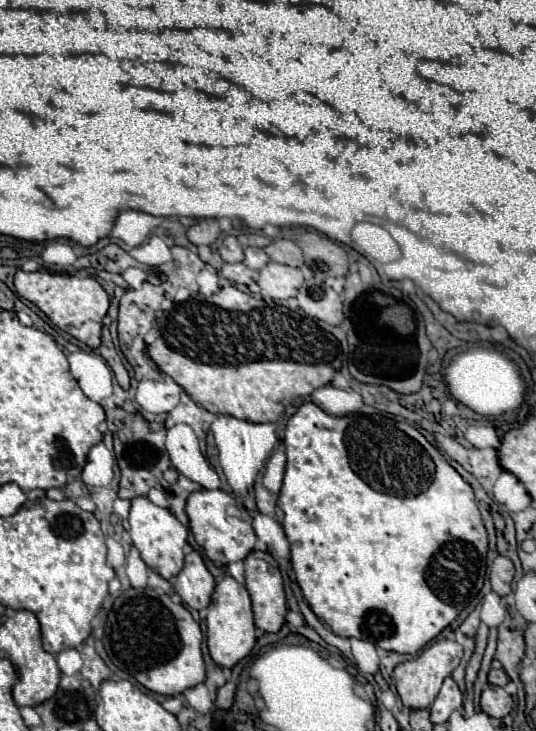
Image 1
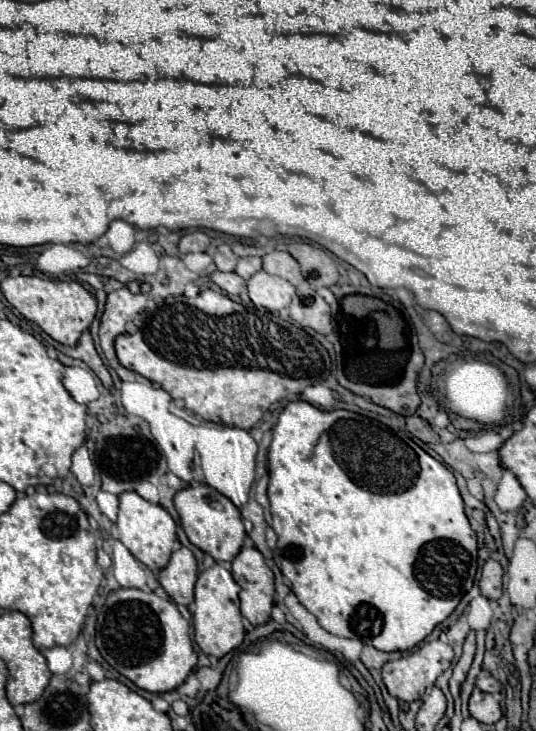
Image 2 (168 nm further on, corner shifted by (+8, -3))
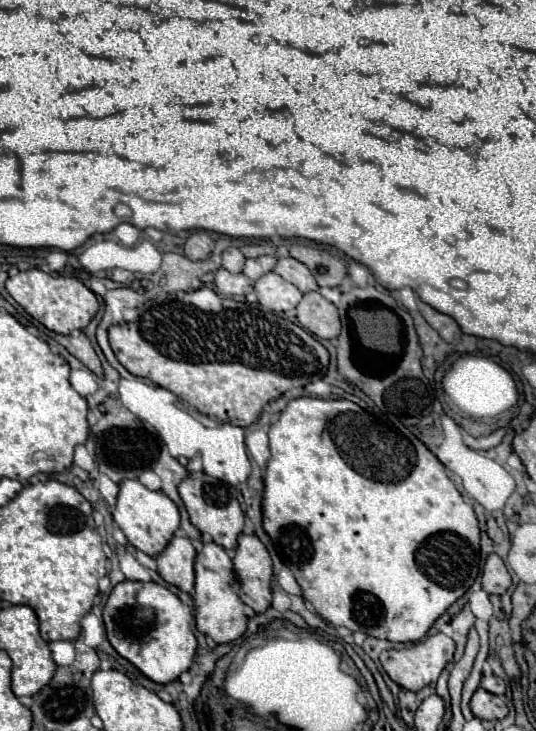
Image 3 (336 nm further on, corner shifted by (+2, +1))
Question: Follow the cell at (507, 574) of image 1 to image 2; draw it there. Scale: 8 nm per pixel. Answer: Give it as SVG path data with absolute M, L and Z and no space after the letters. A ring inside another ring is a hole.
M488 558L484 568L482 568L482 578L480 578L480 592L488 598L488 600L498 600L502 596L502 566Z

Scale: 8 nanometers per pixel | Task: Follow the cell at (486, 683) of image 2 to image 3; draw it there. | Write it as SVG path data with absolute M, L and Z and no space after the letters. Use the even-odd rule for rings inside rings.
M484 676L484 690L500 696L500 694L506 692L506 684L500 678L496 678L496 676Z

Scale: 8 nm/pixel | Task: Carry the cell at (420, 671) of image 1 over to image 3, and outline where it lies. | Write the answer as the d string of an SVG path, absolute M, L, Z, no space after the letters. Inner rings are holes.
M442 632L428 636L426 640L412 644L410 648L402 648L402 650L386 650L380 654L380 664L386 670L386 674L402 688L406 690L420 690L424 686L428 686L430 682L436 682L436 678L440 676L440 672L444 670L444 666L452 660L454 656L454 640Z

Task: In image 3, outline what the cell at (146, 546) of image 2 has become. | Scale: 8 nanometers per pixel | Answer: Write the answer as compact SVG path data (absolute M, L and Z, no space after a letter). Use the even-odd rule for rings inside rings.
M138 480L120 482L120 492L118 492L118 500L116 500L116 508L114 508L112 516L114 516L114 522L118 524L118 528L128 538L128 542L134 548L146 552L148 556L158 556L180 526L180 512L176 508L176 504L164 492L148 490Z

